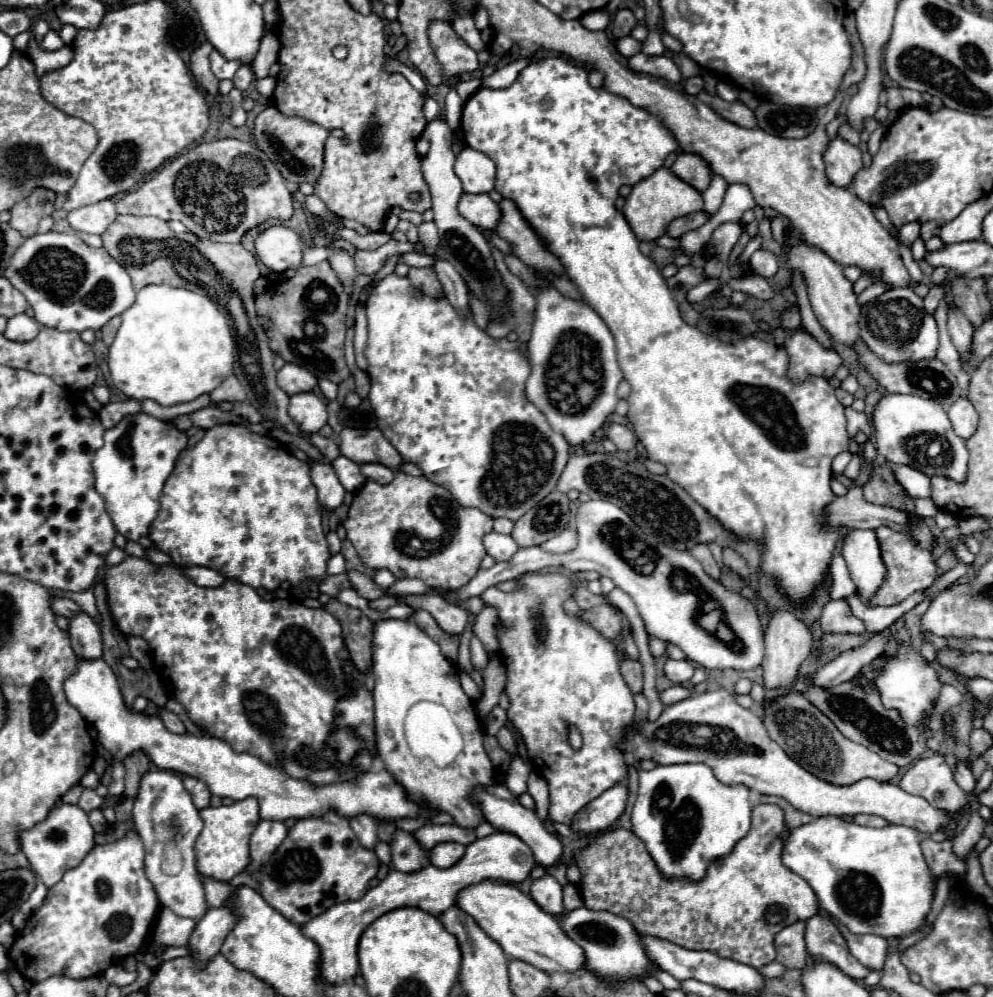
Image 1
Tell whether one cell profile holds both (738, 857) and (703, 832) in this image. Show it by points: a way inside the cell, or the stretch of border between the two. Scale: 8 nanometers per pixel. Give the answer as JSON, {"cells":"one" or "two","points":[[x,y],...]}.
{"cells":"two","points":[[673,878],[687,877],[696,881],[703,879],[708,865],[714,859],[728,855],[734,848],[734,845],[748,835],[751,829],[753,805]]}

